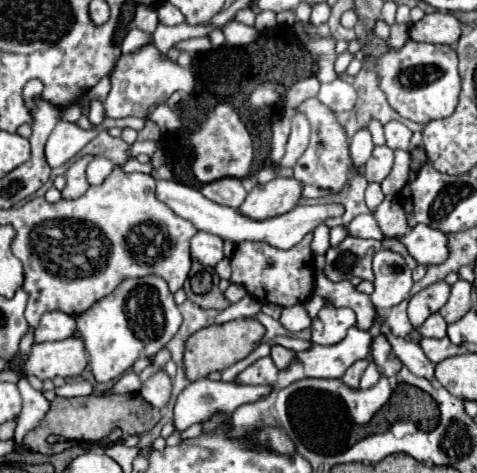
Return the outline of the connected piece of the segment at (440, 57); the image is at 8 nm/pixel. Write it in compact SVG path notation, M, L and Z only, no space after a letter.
M410 38L400 50L388 50L382 54L374 68L380 80L380 90L402 118L428 124L436 118L448 118L458 104L460 76L456 50L452 46L424 44Z

